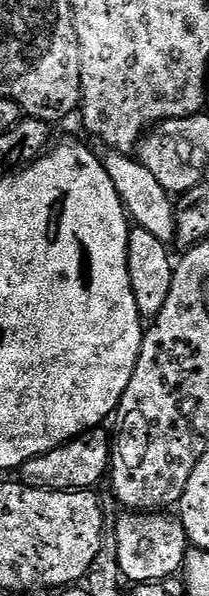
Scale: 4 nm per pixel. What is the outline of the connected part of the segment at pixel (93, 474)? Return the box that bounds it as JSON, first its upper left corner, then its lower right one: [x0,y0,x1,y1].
[19,429,114,491]

